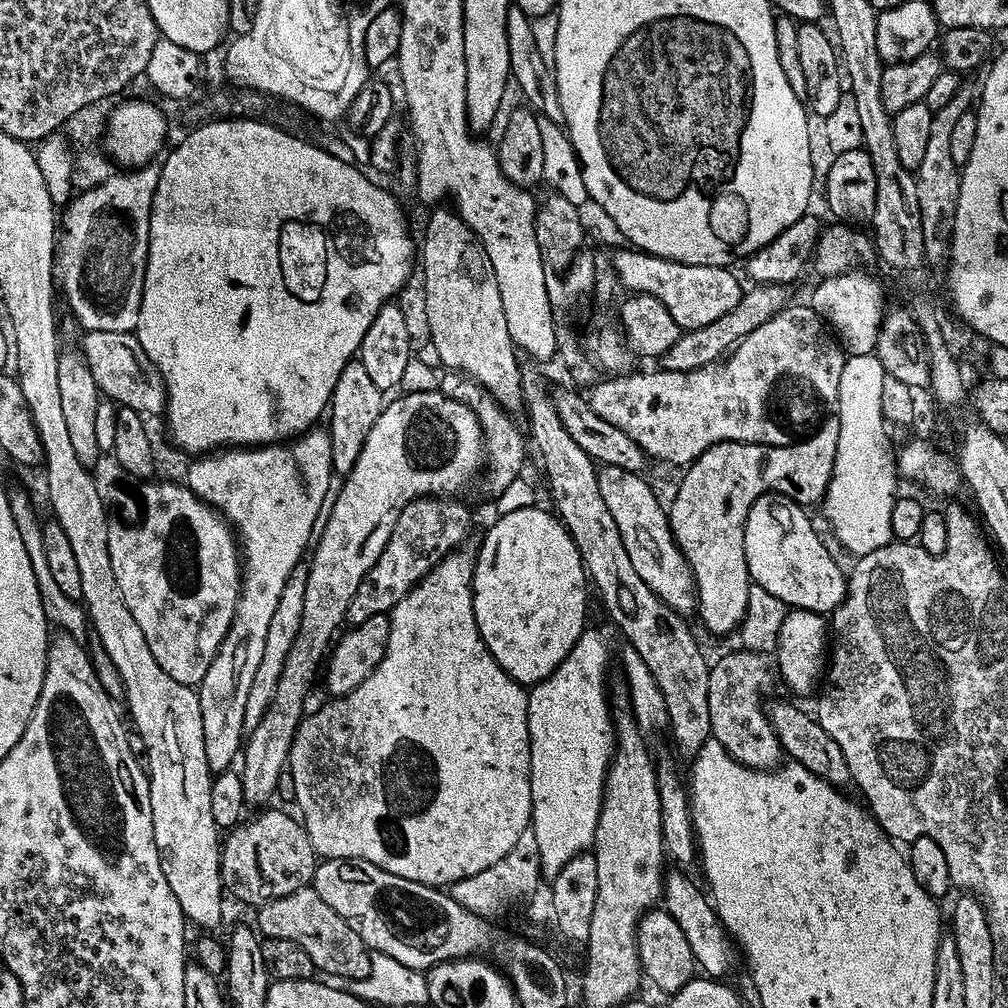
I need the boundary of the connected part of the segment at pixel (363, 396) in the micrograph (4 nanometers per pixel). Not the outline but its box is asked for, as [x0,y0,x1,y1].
[326,358,386,474]

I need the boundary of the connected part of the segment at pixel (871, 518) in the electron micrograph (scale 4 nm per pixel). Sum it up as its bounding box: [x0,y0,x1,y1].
[822,432,898,558]

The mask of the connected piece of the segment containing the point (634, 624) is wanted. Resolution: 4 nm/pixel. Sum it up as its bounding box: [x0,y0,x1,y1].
[520,367,712,754]

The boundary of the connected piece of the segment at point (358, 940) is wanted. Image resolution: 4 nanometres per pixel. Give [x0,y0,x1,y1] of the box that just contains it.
[254,886,372,982]

